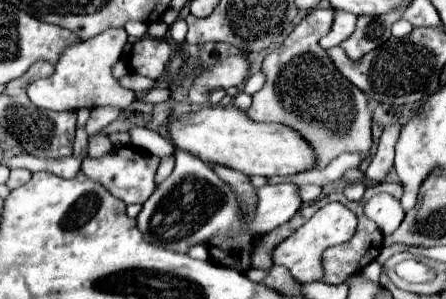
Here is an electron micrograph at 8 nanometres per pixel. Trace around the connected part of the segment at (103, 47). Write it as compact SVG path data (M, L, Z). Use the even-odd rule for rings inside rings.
M107 29L87 41L77 41L69 45L59 55L55 73L49 79L39 79L37 83L29 85L27 95L31 103L49 111L79 111L97 107L125 109L129 103L133 103L135 93L123 89L111 75L111 67L121 57L125 43L127 43L125 29Z

